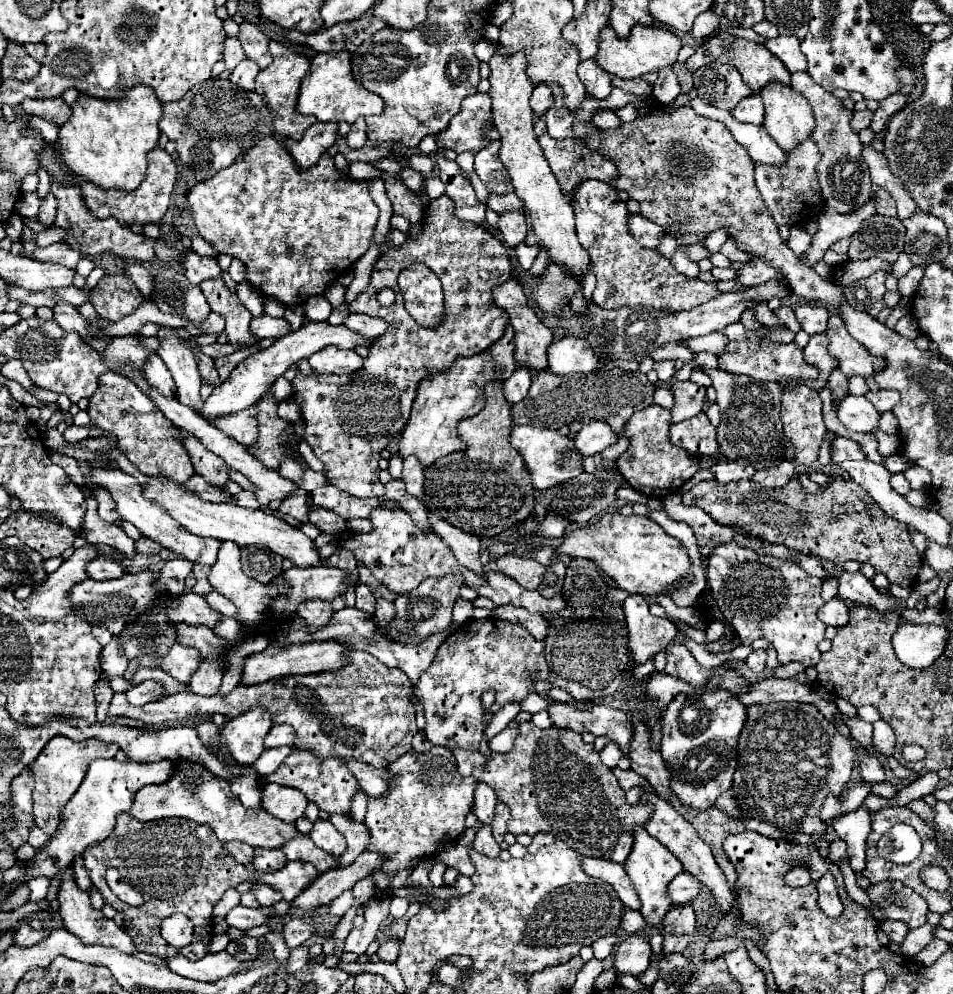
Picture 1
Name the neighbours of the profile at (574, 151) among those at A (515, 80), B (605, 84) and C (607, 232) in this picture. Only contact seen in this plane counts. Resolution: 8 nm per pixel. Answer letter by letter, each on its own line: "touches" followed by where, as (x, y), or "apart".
A: touches (549, 165)
B: apart
C: touches (585, 181)

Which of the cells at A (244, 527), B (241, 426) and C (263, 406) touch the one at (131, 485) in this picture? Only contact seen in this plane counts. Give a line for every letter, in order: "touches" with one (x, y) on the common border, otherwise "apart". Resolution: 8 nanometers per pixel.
A: touches (175, 519)
B: apart
C: apart

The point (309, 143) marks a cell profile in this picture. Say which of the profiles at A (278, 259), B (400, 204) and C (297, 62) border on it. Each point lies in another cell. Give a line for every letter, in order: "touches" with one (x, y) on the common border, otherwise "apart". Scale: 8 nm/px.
A: touches (293, 158)
B: apart
C: touches (303, 133)

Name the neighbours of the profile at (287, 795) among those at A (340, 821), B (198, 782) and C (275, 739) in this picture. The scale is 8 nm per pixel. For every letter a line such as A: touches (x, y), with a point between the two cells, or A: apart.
A: apart
B: touches (277, 817)
C: apart

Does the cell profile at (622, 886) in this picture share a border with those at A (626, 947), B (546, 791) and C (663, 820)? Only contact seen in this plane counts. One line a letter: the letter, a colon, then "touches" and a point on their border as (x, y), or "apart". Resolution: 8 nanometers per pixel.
A: apart
B: touches (603, 858)
C: apart

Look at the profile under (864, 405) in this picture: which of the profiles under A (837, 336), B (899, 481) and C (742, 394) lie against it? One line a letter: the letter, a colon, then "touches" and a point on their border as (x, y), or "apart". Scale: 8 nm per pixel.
A: apart
B: apart
C: apart

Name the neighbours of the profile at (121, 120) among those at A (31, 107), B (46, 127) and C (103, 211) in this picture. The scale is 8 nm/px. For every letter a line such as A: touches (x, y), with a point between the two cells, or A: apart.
A: touches (69, 119)
B: touches (58, 136)
C: touches (118, 189)

